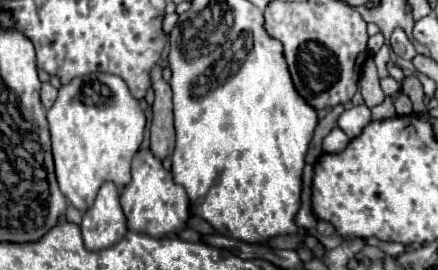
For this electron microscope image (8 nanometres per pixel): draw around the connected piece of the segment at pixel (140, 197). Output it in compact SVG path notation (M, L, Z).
M151 152L135 154L131 176L131 182L121 192L121 208L125 212L129 230L143 232L153 238L163 238L187 228L187 220L191 216L187 192L173 180L171 172L167 172Z

